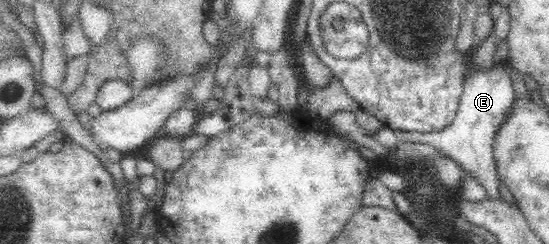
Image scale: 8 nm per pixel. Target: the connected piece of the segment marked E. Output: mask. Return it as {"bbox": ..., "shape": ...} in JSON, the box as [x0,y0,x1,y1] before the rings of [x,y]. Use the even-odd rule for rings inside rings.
{"bbox":[395,64,516,199],"shape":[[[495,64],[491,69],[475,69],[468,73],[463,83],[463,92],[459,99],[453,122],[442,131],[435,132],[413,132],[395,130],[398,141],[408,143],[424,143],[431,145],[441,154],[447,155],[460,164],[463,171],[472,174],[484,188],[490,199],[500,198],[498,192],[498,177],[496,166],[494,166],[494,154],[492,153],[492,141],[496,137],[496,129],[500,129],[500,123],[512,113],[516,95],[512,88],[510,76],[502,65]]]}

